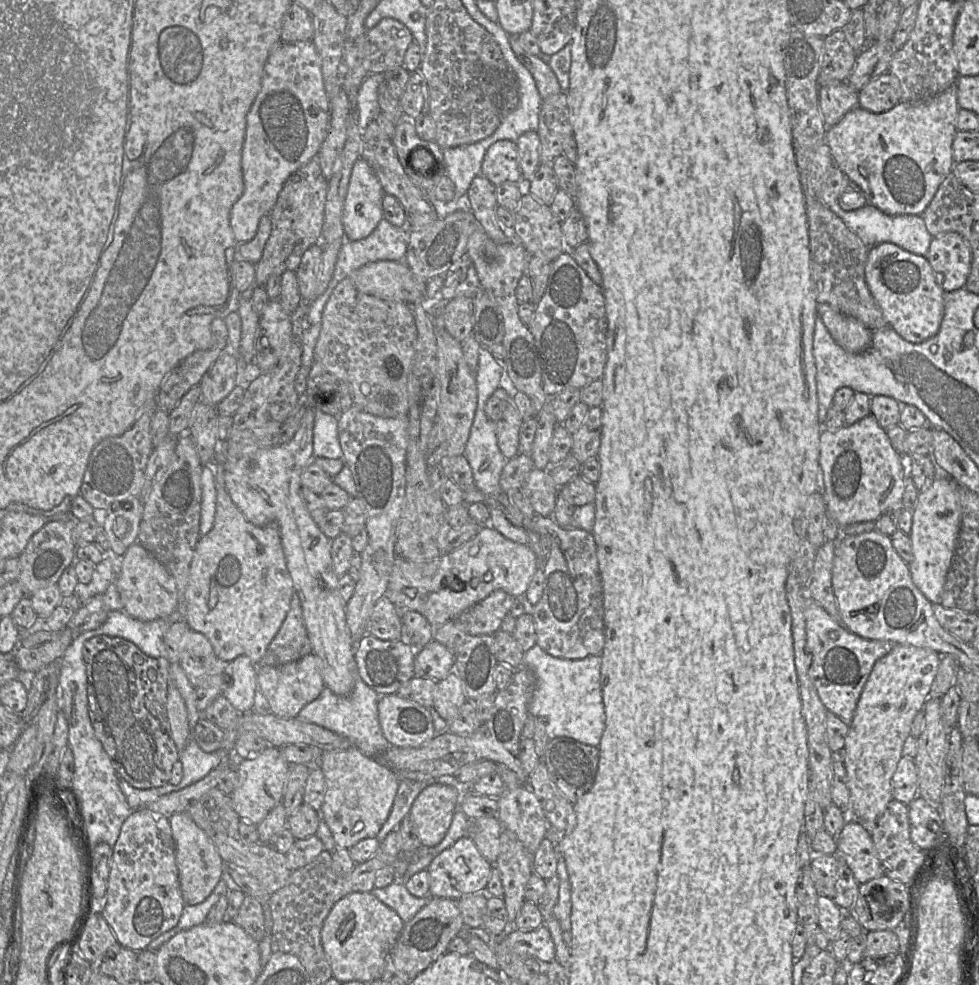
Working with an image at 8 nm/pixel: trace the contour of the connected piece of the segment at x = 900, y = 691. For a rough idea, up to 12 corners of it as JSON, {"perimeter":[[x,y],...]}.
{"perimeter":[[894,644],[845,739],[850,815],[872,827],[941,654]]}

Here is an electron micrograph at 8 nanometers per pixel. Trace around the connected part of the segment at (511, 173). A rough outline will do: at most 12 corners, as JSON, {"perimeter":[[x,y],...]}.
{"perimeter":[[498,140],[481,174],[495,186],[522,185],[516,143]]}

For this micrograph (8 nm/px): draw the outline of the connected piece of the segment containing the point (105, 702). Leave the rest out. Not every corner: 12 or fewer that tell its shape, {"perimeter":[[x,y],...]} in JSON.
{"perimeter":[[83,646],[89,717],[120,780],[168,784],[170,662]]}

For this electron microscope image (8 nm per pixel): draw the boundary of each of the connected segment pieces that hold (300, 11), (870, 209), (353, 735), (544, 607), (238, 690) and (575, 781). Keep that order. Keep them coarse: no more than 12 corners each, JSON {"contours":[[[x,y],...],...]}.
{"contours":[[[291,3],[283,19],[280,40],[312,41],[311,13]],[[824,204],[867,247],[893,243],[927,256],[923,216],[888,215],[873,205]],[[361,678],[348,695],[324,687],[297,718],[351,740],[371,758],[391,746],[380,697]],[[487,496],[516,527],[547,537],[536,644],[601,655],[604,597],[591,532]],[[246,655],[228,663],[229,702],[253,712],[257,665]],[[549,740],[551,779],[573,804],[592,787],[598,747]]]}

